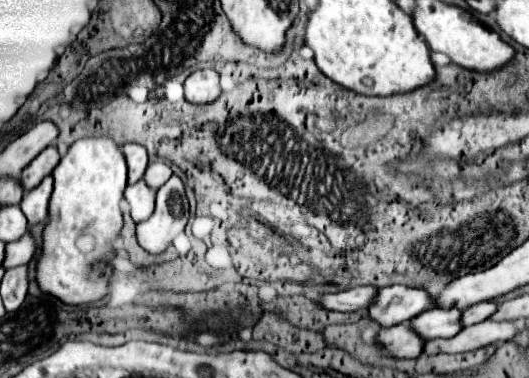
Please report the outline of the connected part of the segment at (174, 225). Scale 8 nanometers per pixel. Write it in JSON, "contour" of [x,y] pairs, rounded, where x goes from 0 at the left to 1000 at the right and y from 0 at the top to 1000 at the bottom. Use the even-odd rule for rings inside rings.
{"contour":[[[323,468],[297,505],[289,569],[259,595],[263,648],[289,675],[308,669],[327,632],[350,606],[357,579],[357,537],[338,468]]]}

